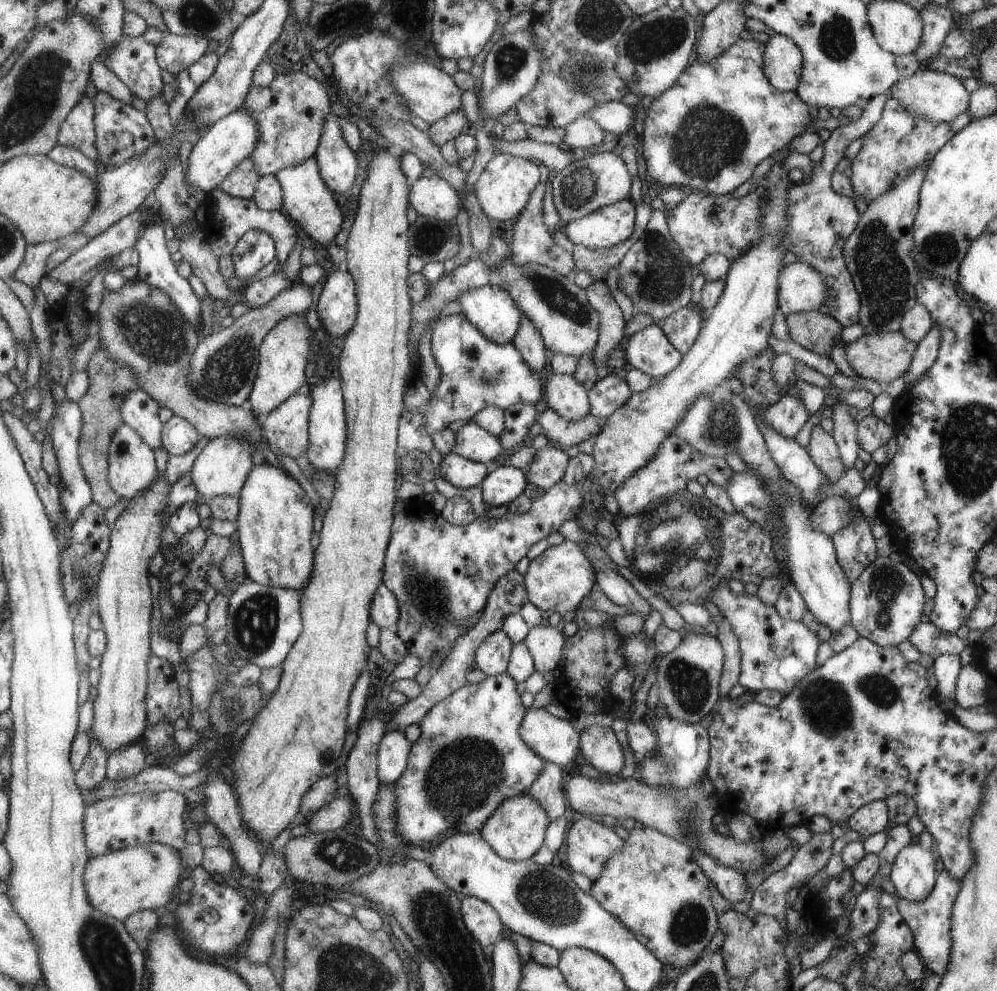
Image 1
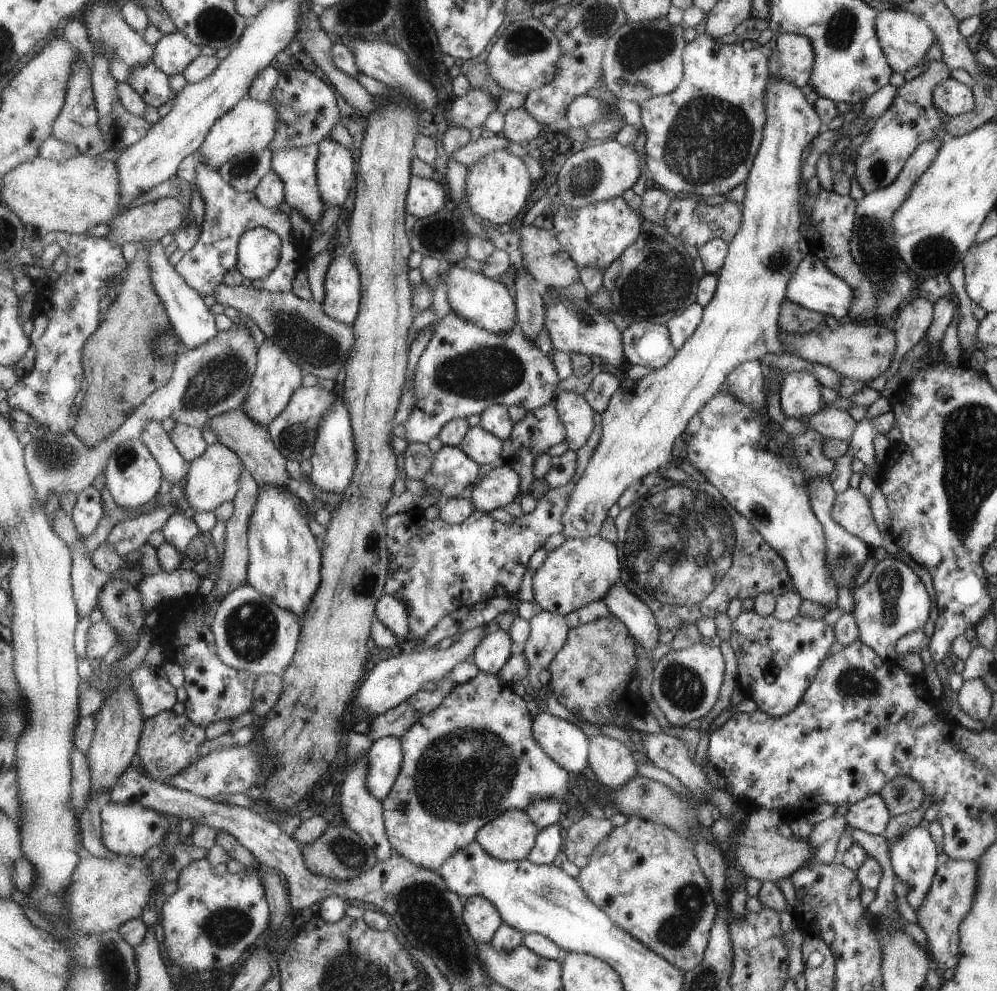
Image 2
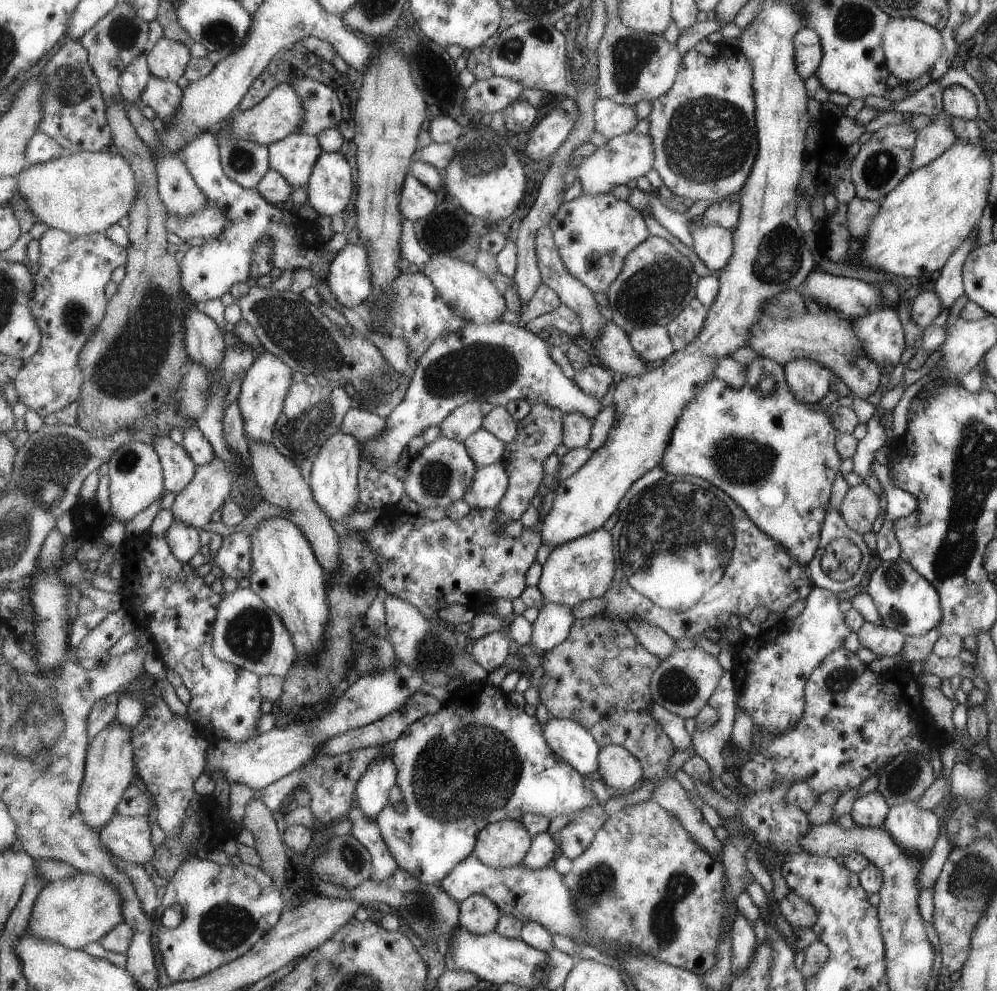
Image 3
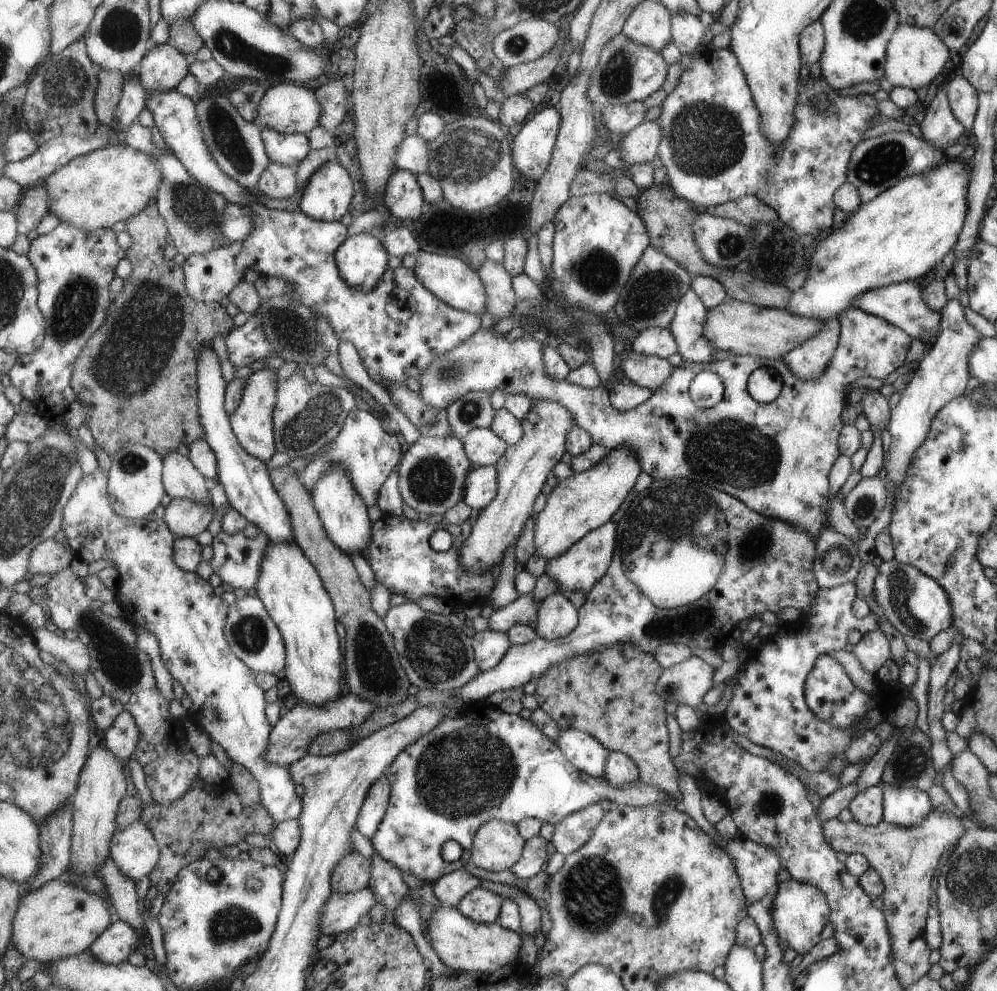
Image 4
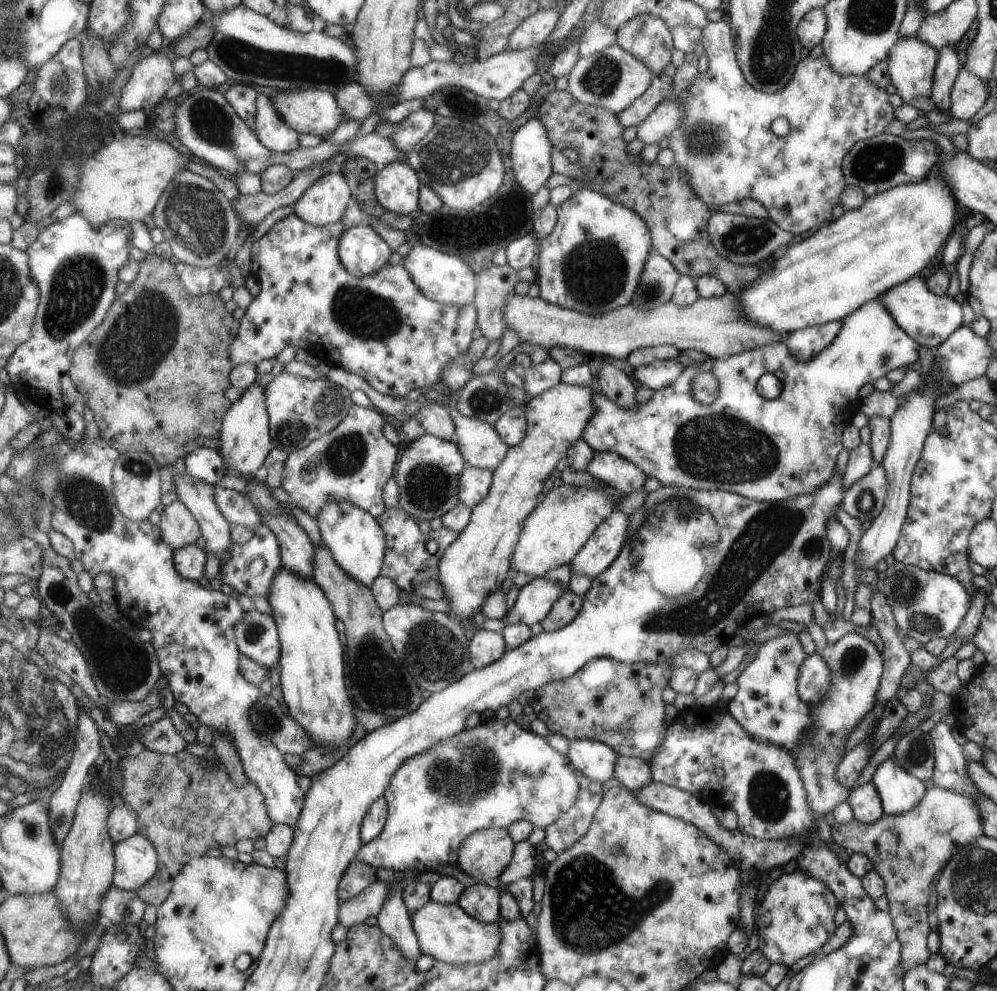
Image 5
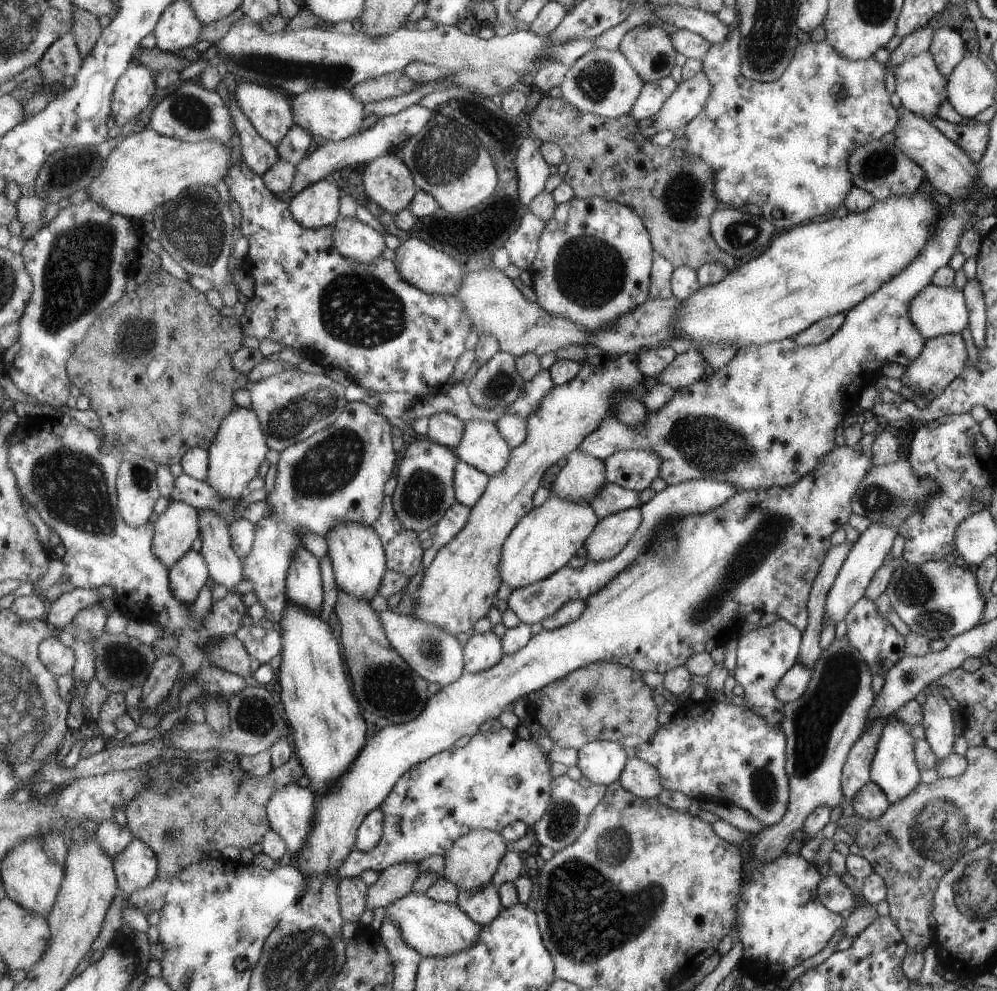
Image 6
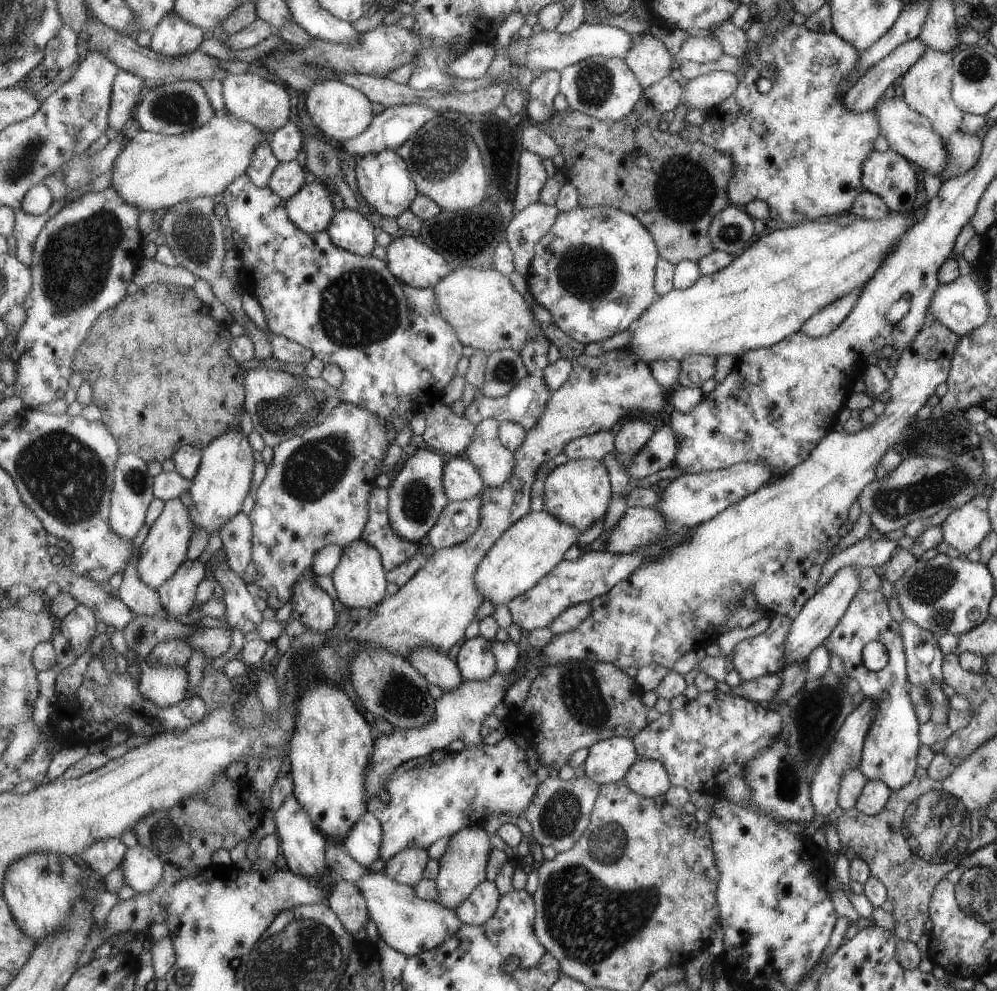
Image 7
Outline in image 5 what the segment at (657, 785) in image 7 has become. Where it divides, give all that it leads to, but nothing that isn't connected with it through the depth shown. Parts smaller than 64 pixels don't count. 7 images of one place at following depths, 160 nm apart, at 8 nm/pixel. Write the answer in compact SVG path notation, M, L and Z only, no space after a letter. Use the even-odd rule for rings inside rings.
M620 755L616 764L615 781L636 792L654 780L650 762L637 757Z

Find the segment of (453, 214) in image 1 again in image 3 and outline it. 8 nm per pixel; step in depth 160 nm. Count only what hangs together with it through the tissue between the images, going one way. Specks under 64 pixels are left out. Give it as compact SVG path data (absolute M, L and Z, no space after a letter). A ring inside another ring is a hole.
M409 172L401 194L400 205L403 216L413 222L429 216L435 210L437 200L439 200L435 191L421 182L420 178L412 172Z

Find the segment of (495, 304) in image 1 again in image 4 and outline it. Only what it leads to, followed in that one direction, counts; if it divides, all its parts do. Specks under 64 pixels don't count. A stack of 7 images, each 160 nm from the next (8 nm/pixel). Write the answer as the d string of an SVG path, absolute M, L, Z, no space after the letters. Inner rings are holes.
M421 250L417 254L414 271L421 282L424 282L424 285L439 298L449 303L449 306L476 315L488 312L488 291L480 277L480 273L471 270L468 262L463 262L461 258L449 258L449 256Z

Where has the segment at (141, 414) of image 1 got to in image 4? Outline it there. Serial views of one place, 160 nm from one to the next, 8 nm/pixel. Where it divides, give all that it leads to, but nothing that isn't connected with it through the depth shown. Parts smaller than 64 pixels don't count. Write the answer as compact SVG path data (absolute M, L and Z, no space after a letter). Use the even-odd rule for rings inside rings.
M177 451L164 458L164 485L172 499L187 497L200 503L211 503L209 490L215 480L208 479L189 456Z

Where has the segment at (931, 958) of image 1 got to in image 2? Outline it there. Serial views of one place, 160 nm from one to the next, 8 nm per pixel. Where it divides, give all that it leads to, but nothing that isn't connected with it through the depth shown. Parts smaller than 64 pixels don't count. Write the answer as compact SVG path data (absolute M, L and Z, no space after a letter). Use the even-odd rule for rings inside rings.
M947 859L936 870L932 878L931 888L919 909L915 909L916 924L926 936L926 948L932 954L936 972L940 975L947 968L958 964L960 958L960 922L971 909L977 890L979 866L977 861L956 861Z

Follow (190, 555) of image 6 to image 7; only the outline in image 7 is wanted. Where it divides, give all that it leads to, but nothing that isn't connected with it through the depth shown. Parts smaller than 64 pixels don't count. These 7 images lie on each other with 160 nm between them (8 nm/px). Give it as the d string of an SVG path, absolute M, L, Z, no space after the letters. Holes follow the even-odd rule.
M199 559L187 560L165 584L157 592L160 597L161 606L165 612L167 619L173 619L174 616L183 616L184 614L189 615L189 612L197 604L197 588L199 584L205 580L205 564Z

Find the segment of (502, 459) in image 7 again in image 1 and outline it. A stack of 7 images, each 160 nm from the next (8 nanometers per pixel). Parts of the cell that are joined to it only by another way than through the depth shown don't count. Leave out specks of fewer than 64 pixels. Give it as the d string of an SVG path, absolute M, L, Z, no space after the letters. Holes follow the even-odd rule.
M475 421L467 422L457 431L457 454L475 462L491 462L504 451L501 439Z

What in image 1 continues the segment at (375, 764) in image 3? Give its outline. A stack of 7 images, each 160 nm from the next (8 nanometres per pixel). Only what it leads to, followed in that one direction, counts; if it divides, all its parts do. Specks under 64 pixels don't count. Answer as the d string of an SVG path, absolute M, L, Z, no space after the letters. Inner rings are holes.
M403 730L388 732L380 742L378 774L383 785L395 784L405 772L412 742L405 738Z

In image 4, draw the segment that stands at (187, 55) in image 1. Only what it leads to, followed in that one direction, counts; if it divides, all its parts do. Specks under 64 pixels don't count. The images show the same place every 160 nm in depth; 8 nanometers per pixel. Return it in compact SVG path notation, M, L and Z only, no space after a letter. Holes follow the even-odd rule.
M170 42L155 45L139 64L142 85L149 94L173 90L187 74L190 65L185 53Z

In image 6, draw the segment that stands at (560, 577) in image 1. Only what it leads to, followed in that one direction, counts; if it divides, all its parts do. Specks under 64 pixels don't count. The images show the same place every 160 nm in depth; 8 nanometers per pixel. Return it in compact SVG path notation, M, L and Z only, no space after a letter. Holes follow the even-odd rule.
M639 507L625 509L600 520L586 542L587 557L594 561L615 558L631 542L643 521L644 515Z

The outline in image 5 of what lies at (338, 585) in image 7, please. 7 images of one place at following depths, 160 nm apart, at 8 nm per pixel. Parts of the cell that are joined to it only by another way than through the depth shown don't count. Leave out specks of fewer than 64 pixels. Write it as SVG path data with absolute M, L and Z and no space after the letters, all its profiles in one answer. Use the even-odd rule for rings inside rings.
M333 500L321 509L317 521L323 542L332 550L341 568L348 572L350 577L371 587L381 575L388 549L385 529L380 525L378 518L349 501Z

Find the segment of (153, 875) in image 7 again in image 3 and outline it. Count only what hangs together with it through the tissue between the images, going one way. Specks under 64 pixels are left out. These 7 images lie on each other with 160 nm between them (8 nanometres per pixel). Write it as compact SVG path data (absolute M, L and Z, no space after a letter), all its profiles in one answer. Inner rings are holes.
M116 812L99 833L113 855L129 862L143 865L156 855L157 848L153 848L151 842L149 815L128 817Z

